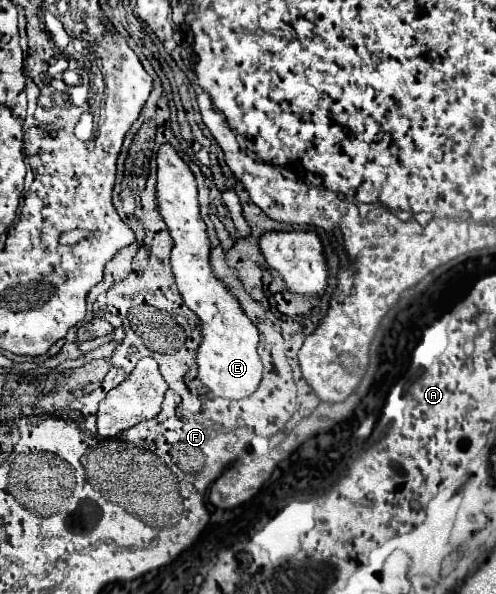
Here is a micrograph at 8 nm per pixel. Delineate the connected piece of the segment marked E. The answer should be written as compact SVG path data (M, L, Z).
M163 144L157 152L157 200L159 200L159 210L161 216L169 228L169 234L173 236L173 252L171 252L171 264L173 264L173 274L177 280L177 288L185 300L185 304L199 316L203 324L203 342L197 350L197 366L199 366L199 378L201 382L221 398L229 400L241 400L249 394L255 392L255 388L261 382L263 374L263 364L257 354L257 344L259 344L259 330L257 326L247 318L243 308L239 306L239 300L227 290L227 286L213 276L213 266L211 266L211 246L209 246L209 236L205 222L199 214L199 200L197 200L197 182L191 172L191 168L183 162L183 158L177 154L177 150L171 144Z

